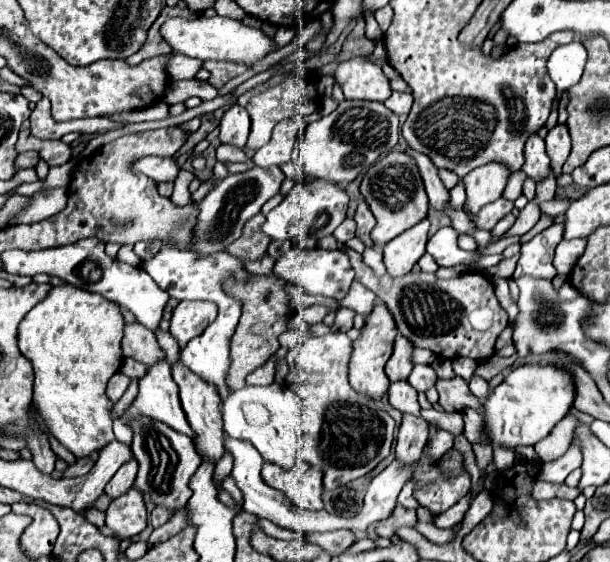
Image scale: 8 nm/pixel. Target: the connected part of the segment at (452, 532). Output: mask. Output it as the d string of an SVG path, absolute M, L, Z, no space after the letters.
M418 520L414 528L416 528L422 536L426 536L430 542L434 542L434 544L446 544L446 542L450 542L450 540L456 536L456 532L460 530L460 524L458 524L456 528L450 528L450 530L440 530L440 528L436 528L434 524L432 524L432 526L426 526L426 522Z

